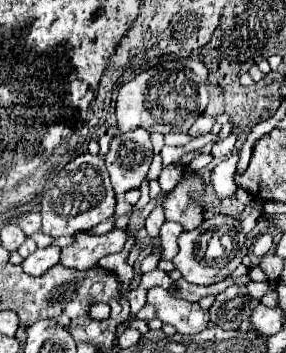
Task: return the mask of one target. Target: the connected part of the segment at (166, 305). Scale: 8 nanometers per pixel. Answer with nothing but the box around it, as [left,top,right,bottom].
[148,287,208,333]

